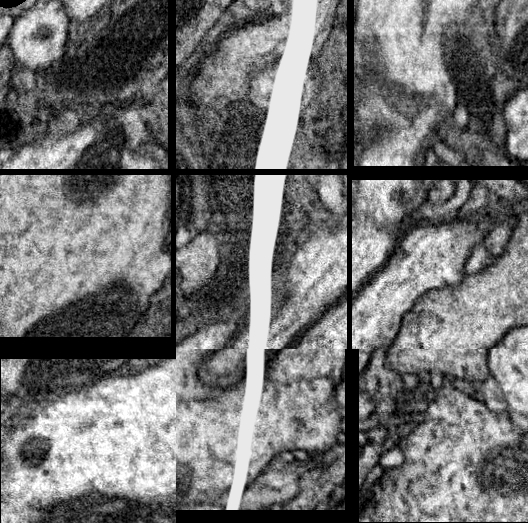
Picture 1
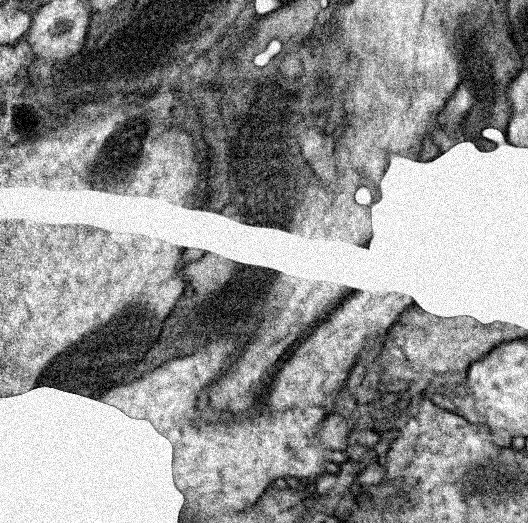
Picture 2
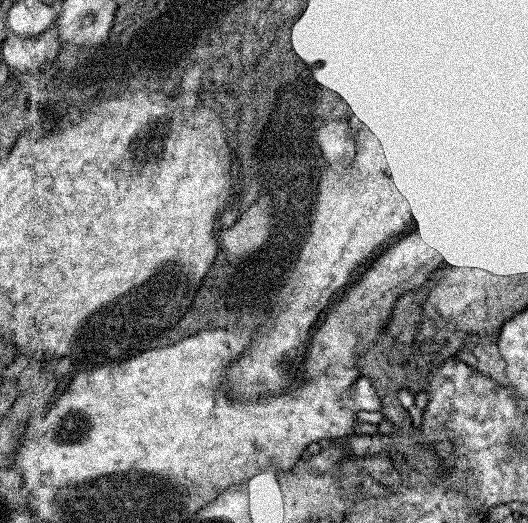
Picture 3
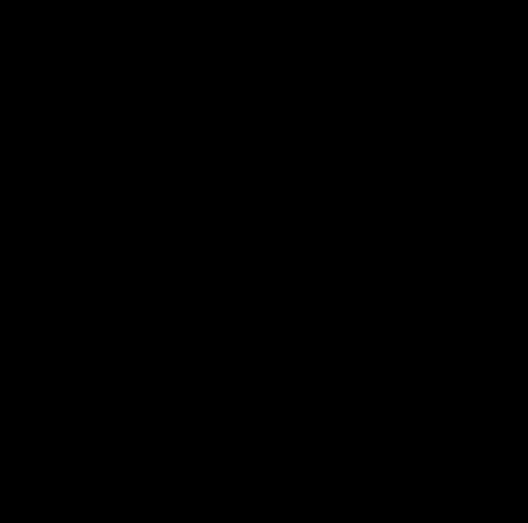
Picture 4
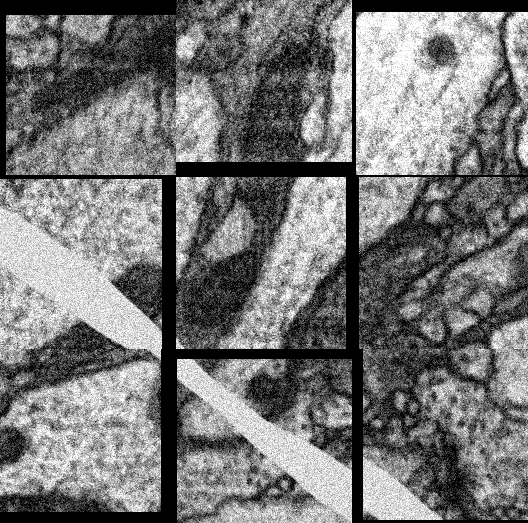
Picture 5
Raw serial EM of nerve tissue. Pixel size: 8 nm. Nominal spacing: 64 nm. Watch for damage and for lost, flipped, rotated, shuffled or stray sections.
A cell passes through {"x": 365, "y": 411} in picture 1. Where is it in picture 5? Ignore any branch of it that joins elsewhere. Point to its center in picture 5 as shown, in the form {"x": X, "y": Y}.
{"x": 337, "y": 413}

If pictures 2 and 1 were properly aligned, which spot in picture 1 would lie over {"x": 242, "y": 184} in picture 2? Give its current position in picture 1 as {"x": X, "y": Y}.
{"x": 223, "y": 205}

